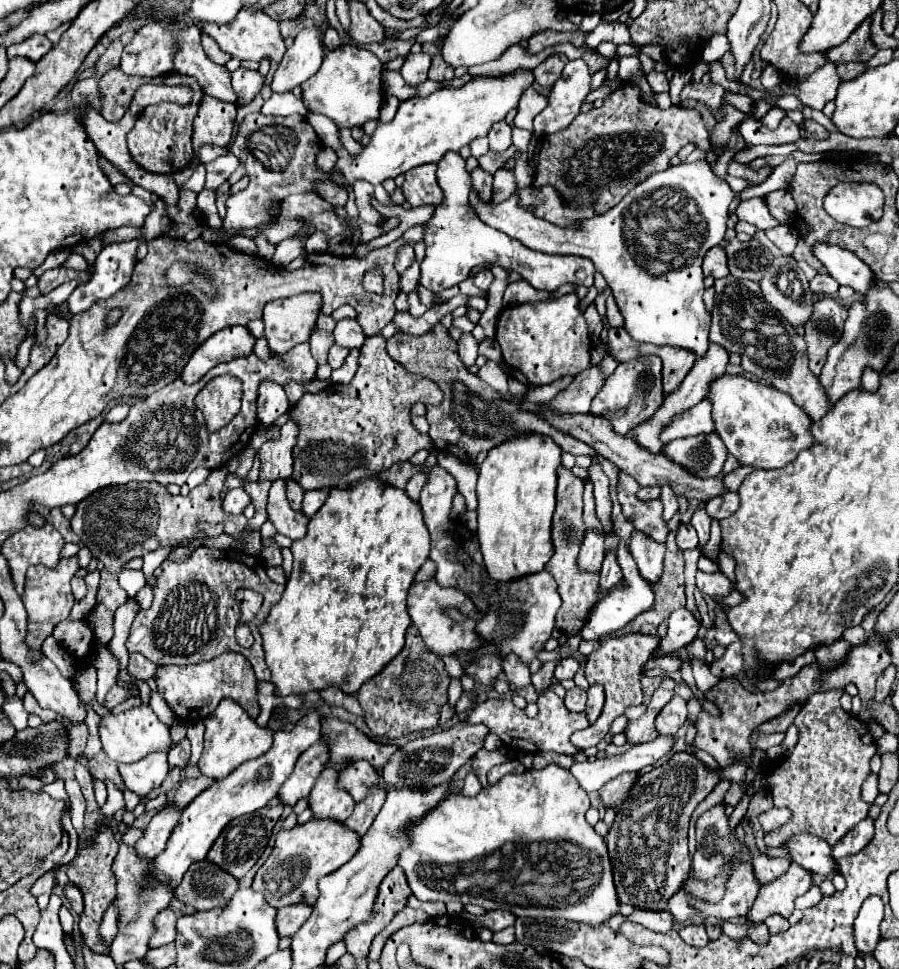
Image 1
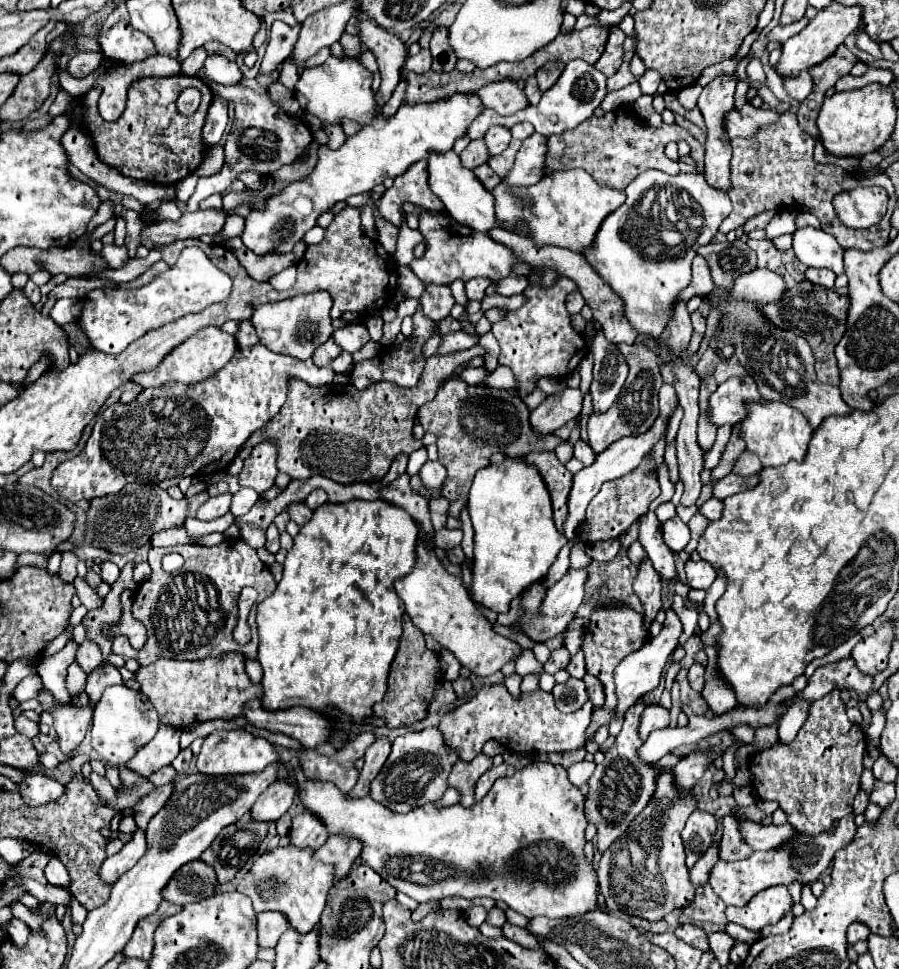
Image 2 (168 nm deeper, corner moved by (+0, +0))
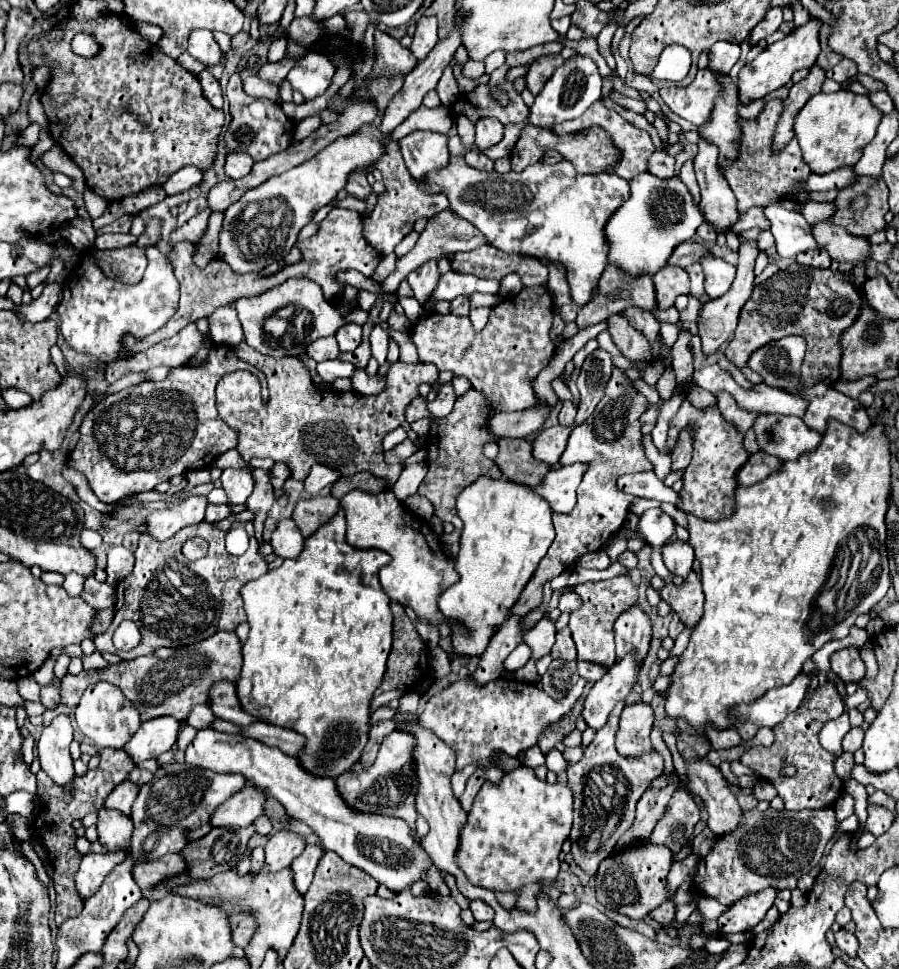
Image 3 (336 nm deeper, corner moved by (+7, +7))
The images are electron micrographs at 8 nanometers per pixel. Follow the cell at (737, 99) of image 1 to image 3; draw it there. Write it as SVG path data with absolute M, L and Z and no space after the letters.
M809 20L805 26L795 28L791 34L787 34L783 40L769 44L753 62L745 64L739 72L739 100L741 104L749 104L757 98L765 98L769 92L785 86L793 72L801 68L811 68L821 52L819 46L819 24L815 20Z

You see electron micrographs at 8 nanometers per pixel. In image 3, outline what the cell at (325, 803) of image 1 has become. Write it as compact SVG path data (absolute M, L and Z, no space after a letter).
M279 830L273 834L265 846L265 866L269 872L279 872L289 868L291 862L305 850L305 840L289 830Z

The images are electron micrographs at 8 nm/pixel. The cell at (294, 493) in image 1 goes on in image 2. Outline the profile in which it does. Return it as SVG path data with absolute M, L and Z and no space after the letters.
M296 501L296 503L288 505L288 513L290 513L290 519L292 519L294 523L298 523L300 527L312 517L312 511L304 505L304 501Z

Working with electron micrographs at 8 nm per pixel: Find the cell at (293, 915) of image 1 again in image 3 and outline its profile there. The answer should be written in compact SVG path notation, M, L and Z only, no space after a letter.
M231 914L229 924L231 924L233 944L245 948L249 944L249 938L253 936L253 918L245 918L243 914Z

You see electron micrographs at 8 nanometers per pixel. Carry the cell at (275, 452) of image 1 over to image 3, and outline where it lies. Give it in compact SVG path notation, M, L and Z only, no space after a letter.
M225 470L221 474L221 488L229 504L245 504L253 490L253 476L249 470Z

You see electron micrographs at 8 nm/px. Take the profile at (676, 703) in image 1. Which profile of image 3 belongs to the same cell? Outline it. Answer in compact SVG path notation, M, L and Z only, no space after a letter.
M631 704L619 716L615 746L623 758L641 758L653 750L649 734L653 724L653 708L649 704Z

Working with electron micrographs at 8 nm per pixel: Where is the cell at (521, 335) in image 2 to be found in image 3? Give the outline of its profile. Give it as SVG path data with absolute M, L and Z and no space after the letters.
M537 286L533 290L523 288L517 296L495 306L481 332L473 330L468 316L431 312L413 324L409 338L417 346L421 362L435 364L439 372L449 370L453 376L467 378L471 388L481 392L493 410L519 412L541 404L531 384L555 354L555 344L549 336L551 322L551 294L547 286Z

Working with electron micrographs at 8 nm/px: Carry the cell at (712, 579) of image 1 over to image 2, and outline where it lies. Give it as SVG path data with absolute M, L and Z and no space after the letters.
M690 559L690 561L686 561L686 577L688 577L688 585L692 589L708 589L716 579L716 571L708 561L694 563Z

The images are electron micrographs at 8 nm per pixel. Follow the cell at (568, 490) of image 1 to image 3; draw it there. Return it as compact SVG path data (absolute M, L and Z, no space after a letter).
M501 438L497 440L499 454L493 460L505 478L525 486L537 486L541 478L549 472L549 466L535 460L531 454L531 442Z

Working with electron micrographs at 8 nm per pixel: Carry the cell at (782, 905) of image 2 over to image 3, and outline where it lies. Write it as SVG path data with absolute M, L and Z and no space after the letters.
M765 888L759 894L753 894L749 898L743 898L741 902L735 902L717 922L721 934L735 934L735 932L749 932L753 930L767 910L773 906L777 898L777 892L773 888Z

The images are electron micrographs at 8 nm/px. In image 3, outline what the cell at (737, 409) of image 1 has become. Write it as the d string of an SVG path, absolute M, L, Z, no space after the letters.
M761 414L753 424L753 430L761 450L781 460L797 460L799 456L817 450L821 444L821 434L807 428L801 418L783 414Z

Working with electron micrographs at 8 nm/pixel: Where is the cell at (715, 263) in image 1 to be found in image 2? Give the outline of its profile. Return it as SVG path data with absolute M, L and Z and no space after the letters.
M696 257L696 261L692 261L692 283L688 285L688 289L684 289L684 293L680 295L682 301L688 301L694 295L708 295L714 289L714 279L710 273L710 265L704 257Z

